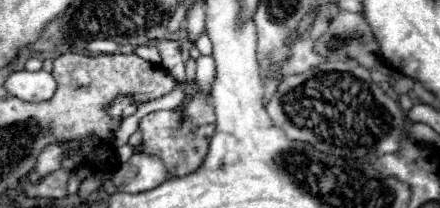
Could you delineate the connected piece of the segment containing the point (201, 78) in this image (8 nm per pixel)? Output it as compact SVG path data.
M200 56L196 60L198 64L198 70L196 70L196 80L200 82L202 90L208 92L208 84L214 80L214 74L216 74L216 64L214 64L214 58L212 56Z

